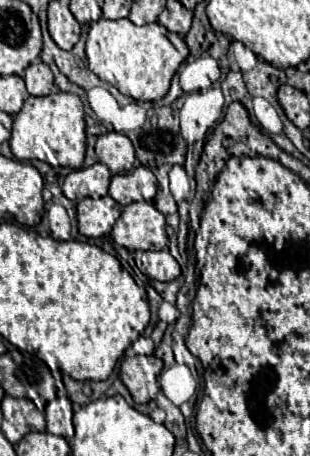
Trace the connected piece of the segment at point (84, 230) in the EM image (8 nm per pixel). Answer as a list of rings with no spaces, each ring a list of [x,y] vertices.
[[[85,198],[77,204],[79,232],[89,238],[107,236],[121,214],[121,206],[111,198]]]

